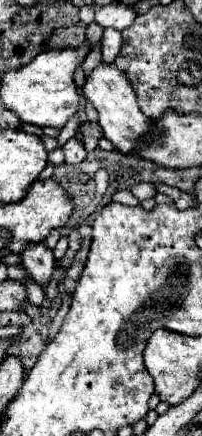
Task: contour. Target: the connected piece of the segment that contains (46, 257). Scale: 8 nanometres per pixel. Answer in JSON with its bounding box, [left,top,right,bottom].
[20,244,54,284]

